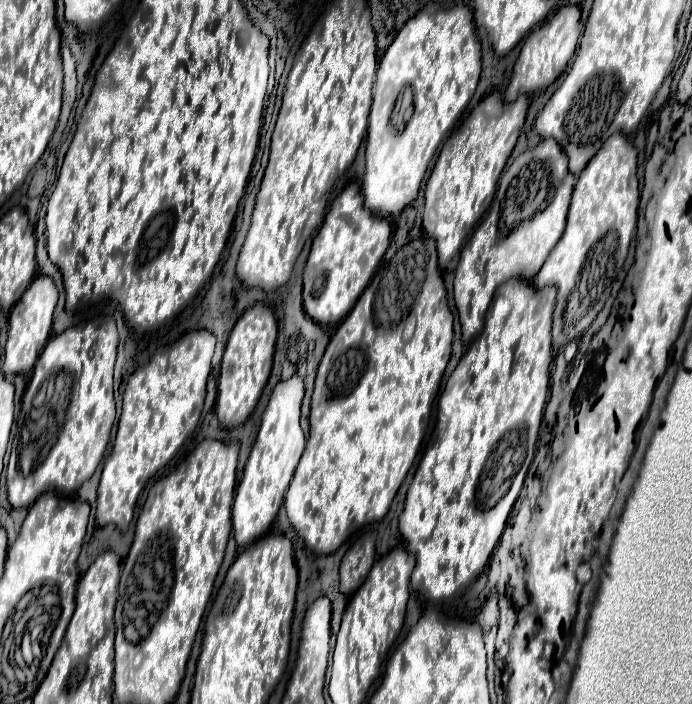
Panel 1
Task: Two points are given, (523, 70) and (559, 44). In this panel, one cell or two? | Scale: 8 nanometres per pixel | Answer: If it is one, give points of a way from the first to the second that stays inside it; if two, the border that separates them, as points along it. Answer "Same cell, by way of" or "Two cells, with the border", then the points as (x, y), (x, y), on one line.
Same cell, by way of (530, 44)

